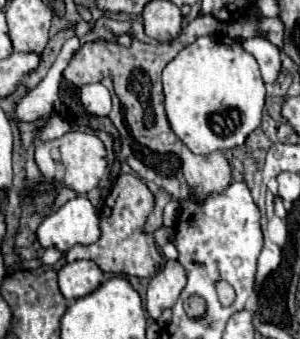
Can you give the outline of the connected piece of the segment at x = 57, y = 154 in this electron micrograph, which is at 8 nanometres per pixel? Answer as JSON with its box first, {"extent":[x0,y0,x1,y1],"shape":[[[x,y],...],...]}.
{"extent":[35,130,107,194],"shape":[[[71,130],[71,132],[63,134],[61,138],[41,142],[35,146],[35,162],[37,162],[37,168],[41,170],[41,174],[47,180],[53,178],[65,186],[71,186],[79,194],[93,190],[99,184],[101,176],[107,172],[105,154],[107,152],[105,152],[101,138],[93,132],[81,132],[81,130]]]}

